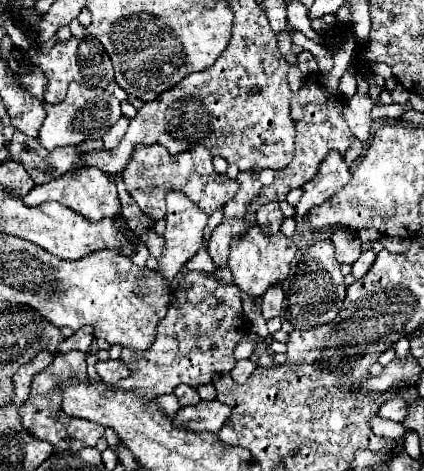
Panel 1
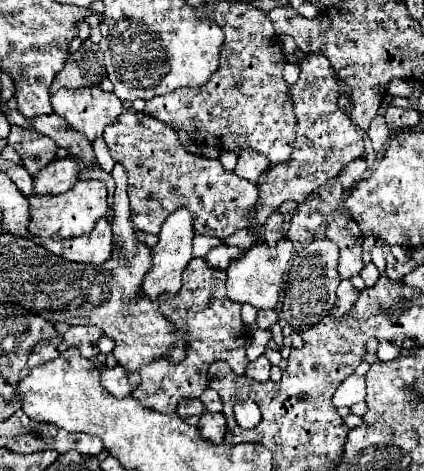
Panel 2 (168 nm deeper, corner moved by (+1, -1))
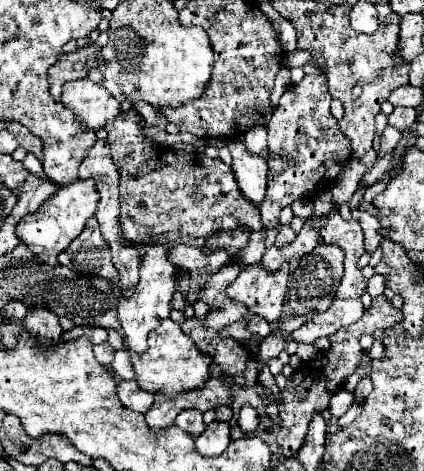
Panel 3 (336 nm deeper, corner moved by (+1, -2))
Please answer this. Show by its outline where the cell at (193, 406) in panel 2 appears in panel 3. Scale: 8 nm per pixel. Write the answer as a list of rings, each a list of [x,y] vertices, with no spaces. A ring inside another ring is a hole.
[[[181,411],[177,415],[177,421],[175,421],[183,431],[191,433],[193,437],[197,437],[203,429],[205,429],[205,423],[203,423],[203,413],[201,411]]]

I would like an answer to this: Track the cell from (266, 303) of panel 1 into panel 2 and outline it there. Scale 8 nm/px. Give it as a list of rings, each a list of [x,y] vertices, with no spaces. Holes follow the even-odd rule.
[[[259,310],[259,314],[257,314],[257,326],[259,328],[271,328],[275,322],[277,322],[275,310]]]

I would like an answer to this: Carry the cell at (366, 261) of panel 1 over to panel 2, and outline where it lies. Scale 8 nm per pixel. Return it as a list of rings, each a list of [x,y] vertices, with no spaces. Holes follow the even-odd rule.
[[[369,262],[369,264],[363,268],[363,272],[361,272],[361,278],[365,280],[367,288],[371,288],[371,286],[379,280],[379,276],[381,276],[381,272],[377,270],[377,266],[375,266],[373,262]]]

